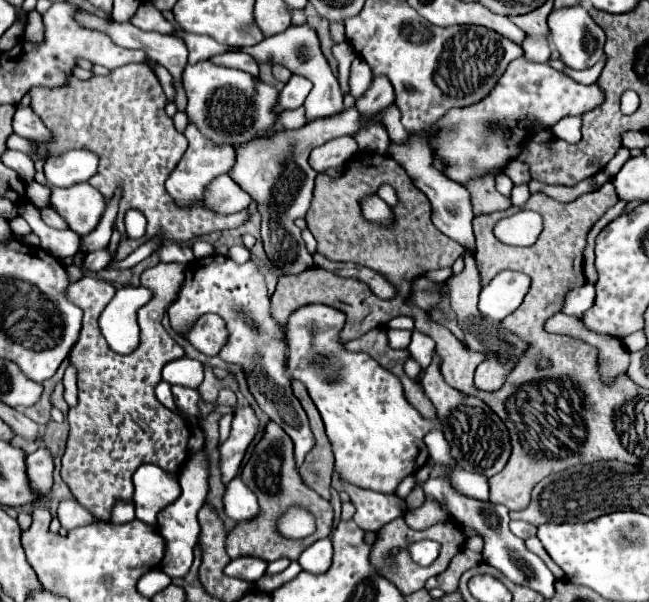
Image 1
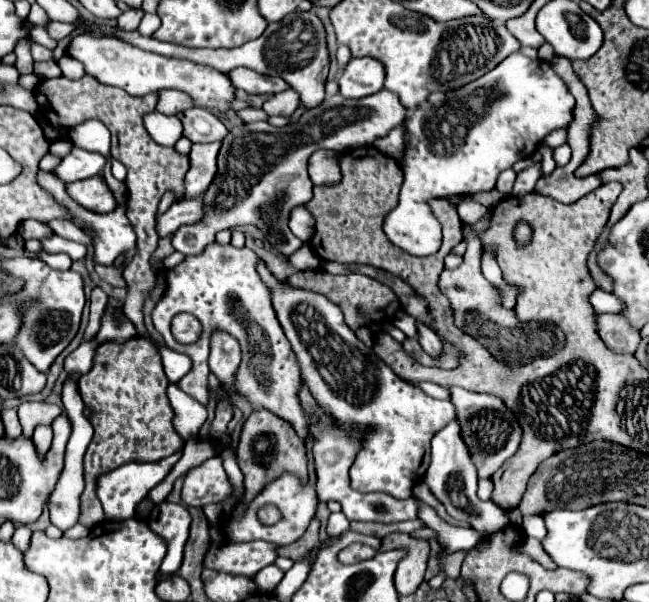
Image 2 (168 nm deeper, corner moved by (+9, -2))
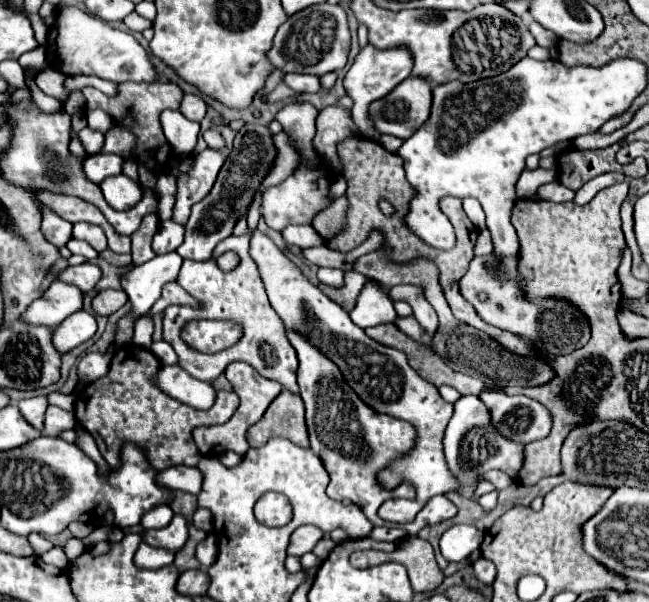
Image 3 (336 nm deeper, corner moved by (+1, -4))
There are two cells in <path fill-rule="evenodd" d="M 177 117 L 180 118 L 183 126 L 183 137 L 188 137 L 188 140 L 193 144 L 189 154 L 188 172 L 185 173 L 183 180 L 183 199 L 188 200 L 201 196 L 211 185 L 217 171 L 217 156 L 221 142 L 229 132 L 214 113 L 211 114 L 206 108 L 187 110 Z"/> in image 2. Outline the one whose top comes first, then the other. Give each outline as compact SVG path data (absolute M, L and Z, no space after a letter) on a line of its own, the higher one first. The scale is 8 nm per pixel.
M206 108L187 110L180 113L177 117L180 118L183 126L183 137L188 137L188 140L190 140L192 144L206 144L215 141L222 142L226 134L229 133L226 127L224 127L225 125L215 117L214 113L211 114Z
M221 142L194 143L189 154L189 168L185 173L183 199L188 200L204 194L217 171L217 156Z

